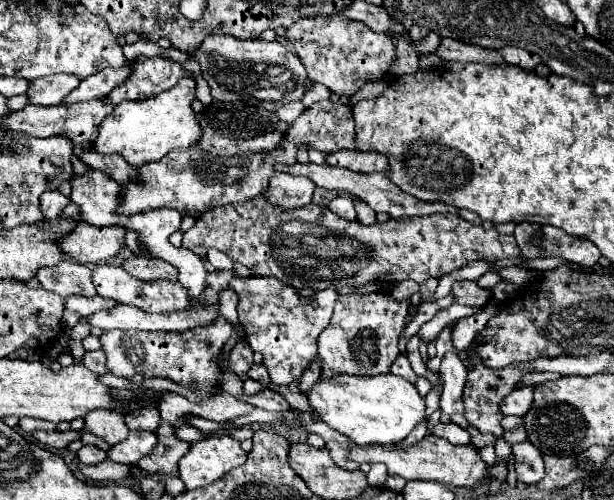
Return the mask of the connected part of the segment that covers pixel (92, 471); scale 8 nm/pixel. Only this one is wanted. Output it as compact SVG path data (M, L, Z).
M105 459L99 465L83 465L83 463L77 463L77 465L87 479L97 483L119 483L129 473L127 465L119 465L111 459Z

